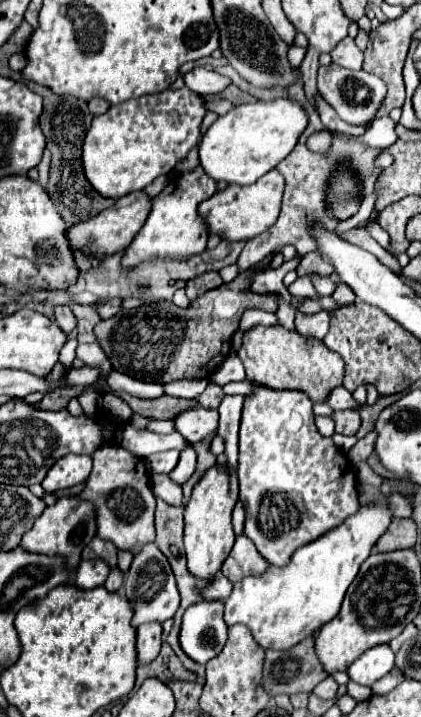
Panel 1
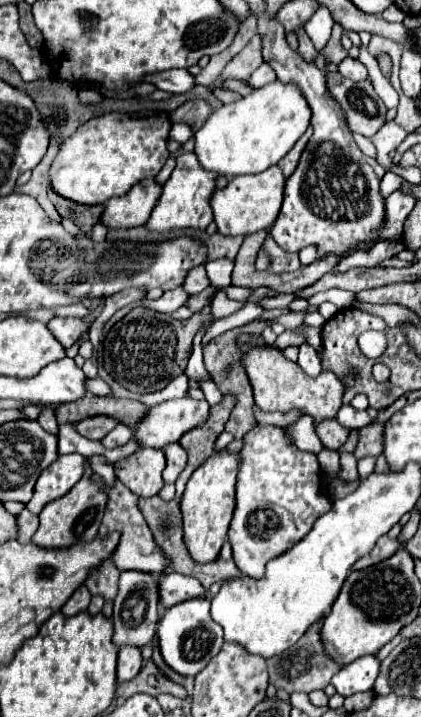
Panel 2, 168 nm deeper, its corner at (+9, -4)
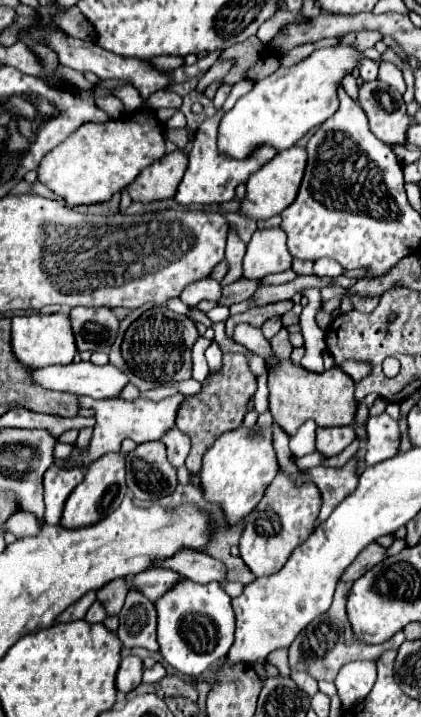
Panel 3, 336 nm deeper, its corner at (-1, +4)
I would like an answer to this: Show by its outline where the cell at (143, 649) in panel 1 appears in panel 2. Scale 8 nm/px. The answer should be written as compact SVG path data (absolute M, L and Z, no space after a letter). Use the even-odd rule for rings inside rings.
M120 647L118 649L118 667L116 667L116 679L118 683L130 681L140 673L142 655L138 647Z

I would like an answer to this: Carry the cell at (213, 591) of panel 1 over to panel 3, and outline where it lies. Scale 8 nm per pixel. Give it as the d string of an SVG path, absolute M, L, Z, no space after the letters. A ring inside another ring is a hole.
M150 567L142 573L138 573L130 583L134 587L138 587L148 599L160 599L160 595L164 595L164 591L170 591L178 581L182 581L186 577L178 575L176 571L168 571L162 567Z

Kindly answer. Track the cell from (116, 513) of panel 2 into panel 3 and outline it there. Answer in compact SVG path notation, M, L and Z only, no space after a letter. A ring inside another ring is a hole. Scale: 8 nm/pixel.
M180 549L176 551L176 555L156 561L156 567L178 571L180 575L196 583L210 583L210 581L224 583L226 579L226 567L214 557L196 549L184 549L184 551Z

